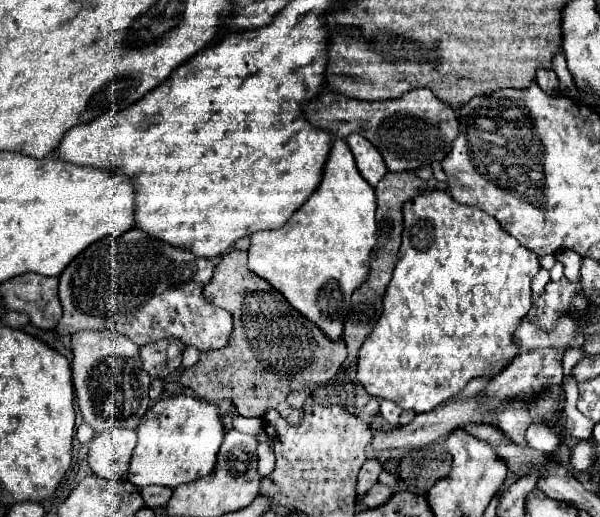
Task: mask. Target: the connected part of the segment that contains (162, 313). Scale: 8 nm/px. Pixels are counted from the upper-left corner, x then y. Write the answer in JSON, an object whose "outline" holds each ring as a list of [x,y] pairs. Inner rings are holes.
{"outline":[[[137,227],[119,237],[99,239],[81,251],[59,275],[63,315],[55,331],[59,335],[73,335],[85,329],[113,329],[139,347],[163,337],[177,337],[199,351],[221,349],[229,341],[233,323],[225,309],[203,299],[203,287],[211,275],[211,261],[195,257],[189,249],[175,249],[143,235]]]}

